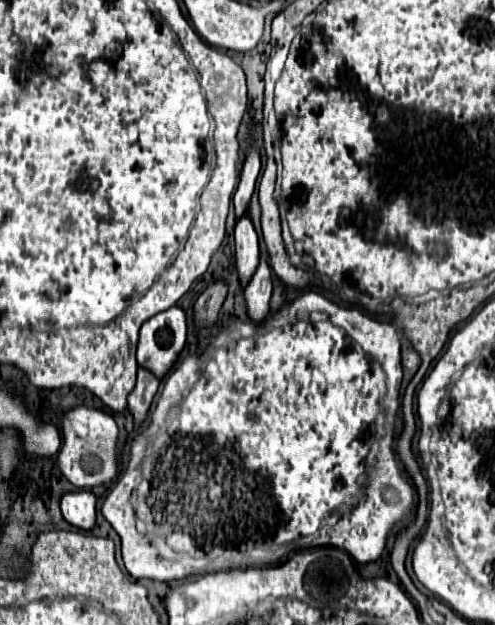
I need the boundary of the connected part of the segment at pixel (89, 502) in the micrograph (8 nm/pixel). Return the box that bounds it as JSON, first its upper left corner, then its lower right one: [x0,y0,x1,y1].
[61,491,97,531]

